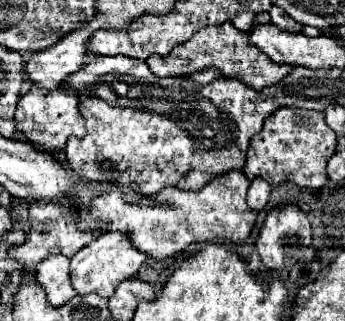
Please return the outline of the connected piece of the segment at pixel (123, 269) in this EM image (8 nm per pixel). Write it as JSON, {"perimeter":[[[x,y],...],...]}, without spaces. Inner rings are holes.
{"perimeter":[[[108,231],[104,235],[100,235],[98,239],[94,239],[92,243],[88,243],[84,249],[80,249],[74,257],[72,257],[72,285],[76,287],[76,291],[80,295],[84,293],[98,293],[100,297],[108,299],[114,289],[118,287],[120,281],[130,279],[132,275],[138,273],[140,265],[146,261],[146,253],[138,251],[136,245],[132,245],[132,241],[128,239],[126,233],[120,231]]]}

